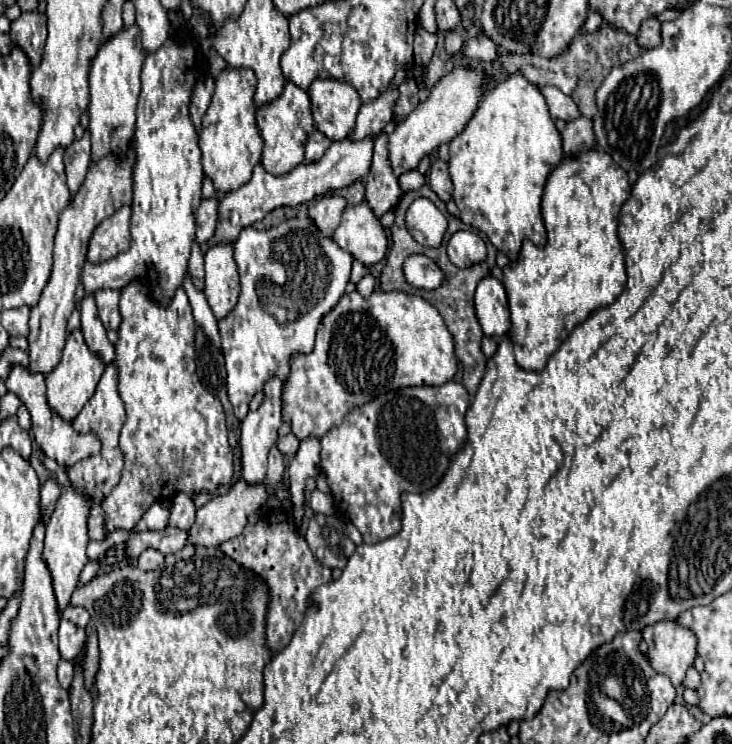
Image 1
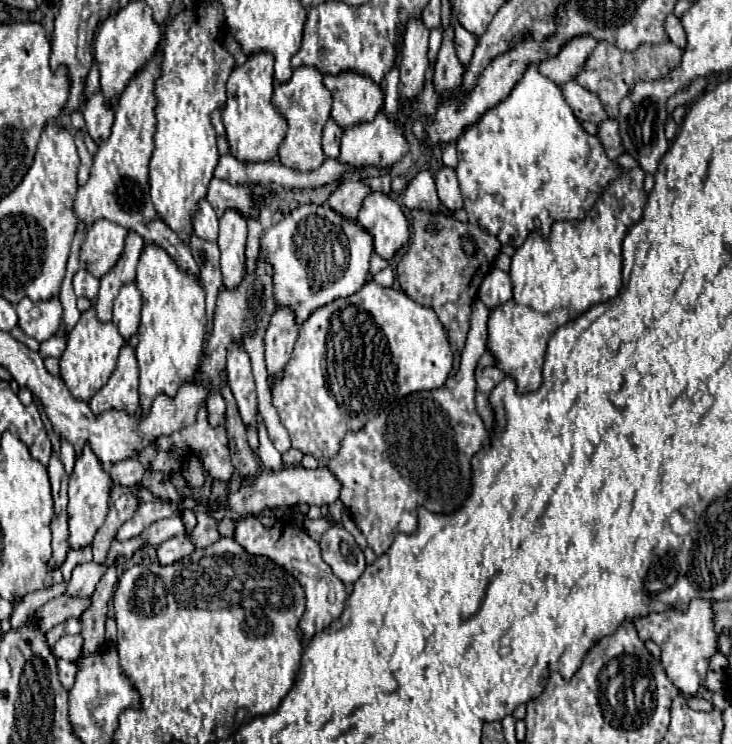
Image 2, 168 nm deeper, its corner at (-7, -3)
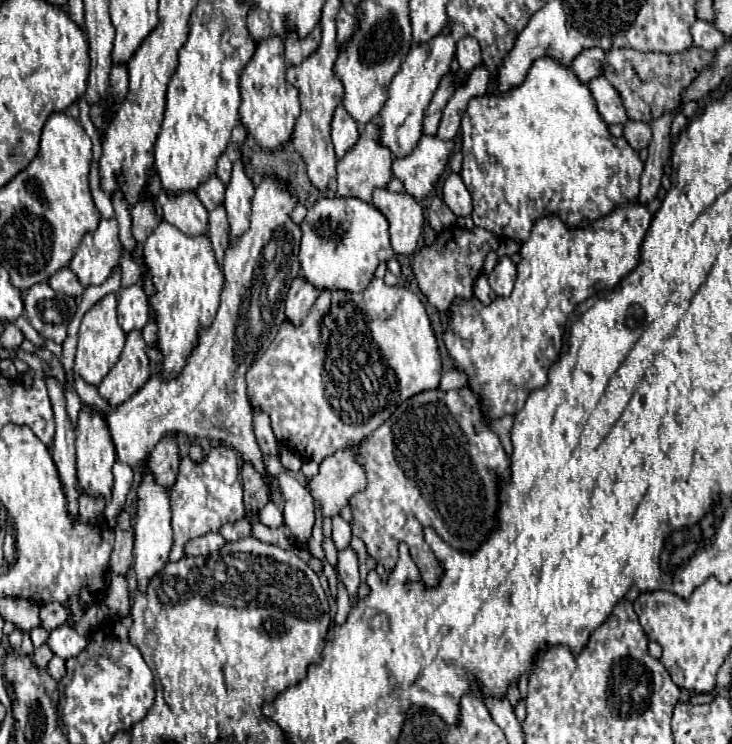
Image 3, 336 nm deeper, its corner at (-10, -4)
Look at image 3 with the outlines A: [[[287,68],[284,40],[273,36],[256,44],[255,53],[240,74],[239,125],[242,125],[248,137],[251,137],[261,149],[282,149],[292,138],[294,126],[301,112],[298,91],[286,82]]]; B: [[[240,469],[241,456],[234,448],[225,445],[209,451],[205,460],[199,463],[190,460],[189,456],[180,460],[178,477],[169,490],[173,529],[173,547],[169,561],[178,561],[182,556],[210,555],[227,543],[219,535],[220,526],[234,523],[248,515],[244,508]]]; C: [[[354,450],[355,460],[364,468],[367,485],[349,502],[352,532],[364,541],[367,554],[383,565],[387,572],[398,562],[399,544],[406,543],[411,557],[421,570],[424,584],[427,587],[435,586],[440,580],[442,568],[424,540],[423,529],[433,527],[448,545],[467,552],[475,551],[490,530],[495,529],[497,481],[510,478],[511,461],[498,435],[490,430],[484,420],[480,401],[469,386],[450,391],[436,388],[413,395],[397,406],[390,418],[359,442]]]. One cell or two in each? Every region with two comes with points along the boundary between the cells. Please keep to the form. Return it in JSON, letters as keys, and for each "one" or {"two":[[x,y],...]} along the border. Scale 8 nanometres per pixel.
{"A":"one","B":{"two":[[217,531],[191,537],[182,546],[183,555]]},"C":"one"}

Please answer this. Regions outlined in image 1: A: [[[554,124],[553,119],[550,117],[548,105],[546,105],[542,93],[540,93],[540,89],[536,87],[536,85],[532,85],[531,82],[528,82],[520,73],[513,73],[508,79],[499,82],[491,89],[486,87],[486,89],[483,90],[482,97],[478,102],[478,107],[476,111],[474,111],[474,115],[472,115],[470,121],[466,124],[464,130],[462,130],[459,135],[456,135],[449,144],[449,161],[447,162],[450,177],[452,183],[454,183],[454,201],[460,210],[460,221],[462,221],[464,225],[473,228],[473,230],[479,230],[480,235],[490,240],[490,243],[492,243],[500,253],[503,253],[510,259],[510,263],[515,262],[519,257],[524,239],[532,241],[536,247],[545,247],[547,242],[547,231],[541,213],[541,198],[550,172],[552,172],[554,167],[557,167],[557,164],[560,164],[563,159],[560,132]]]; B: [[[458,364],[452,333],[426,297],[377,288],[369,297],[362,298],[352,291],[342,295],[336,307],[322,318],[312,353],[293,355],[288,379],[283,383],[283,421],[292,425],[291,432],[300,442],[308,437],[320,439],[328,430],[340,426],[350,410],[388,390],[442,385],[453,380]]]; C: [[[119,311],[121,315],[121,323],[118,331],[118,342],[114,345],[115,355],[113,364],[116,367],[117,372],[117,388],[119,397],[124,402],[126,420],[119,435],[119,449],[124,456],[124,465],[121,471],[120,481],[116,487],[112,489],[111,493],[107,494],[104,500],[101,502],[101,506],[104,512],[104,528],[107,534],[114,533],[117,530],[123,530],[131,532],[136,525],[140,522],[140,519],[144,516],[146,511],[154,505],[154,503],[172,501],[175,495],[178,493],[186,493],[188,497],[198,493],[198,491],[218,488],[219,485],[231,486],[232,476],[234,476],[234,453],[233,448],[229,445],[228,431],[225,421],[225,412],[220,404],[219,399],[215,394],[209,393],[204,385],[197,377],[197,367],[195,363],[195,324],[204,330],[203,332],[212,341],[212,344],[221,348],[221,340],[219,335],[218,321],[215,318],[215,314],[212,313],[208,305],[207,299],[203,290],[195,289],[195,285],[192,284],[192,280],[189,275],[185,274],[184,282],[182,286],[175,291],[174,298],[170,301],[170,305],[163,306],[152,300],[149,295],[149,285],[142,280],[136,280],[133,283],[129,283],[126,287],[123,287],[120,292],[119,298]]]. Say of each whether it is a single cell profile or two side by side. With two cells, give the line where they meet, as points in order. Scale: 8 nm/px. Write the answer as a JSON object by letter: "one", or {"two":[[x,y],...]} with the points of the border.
{"A":"one","B":"one","C":{"two":[[182,286],[189,305],[195,323]]}}

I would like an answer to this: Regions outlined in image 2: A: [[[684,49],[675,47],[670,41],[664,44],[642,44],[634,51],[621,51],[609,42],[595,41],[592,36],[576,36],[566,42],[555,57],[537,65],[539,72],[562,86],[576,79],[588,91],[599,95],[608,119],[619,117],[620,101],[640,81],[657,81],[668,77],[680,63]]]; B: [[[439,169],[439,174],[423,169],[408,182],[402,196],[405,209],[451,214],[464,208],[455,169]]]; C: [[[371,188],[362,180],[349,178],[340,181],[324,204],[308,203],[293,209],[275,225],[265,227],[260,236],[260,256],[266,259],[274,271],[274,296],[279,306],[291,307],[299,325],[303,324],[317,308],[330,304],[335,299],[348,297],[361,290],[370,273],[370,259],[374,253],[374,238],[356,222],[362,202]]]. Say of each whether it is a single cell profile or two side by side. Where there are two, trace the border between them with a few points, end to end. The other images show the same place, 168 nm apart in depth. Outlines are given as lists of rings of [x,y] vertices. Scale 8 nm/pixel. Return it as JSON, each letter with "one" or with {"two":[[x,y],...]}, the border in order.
{"A":{"two":[[598,41],[583,67],[575,76],[576,78]]},"B":{"two":[[434,174],[433,181],[438,199],[450,213]]},"C":{"two":[[326,202],[340,214],[355,220]]}}

